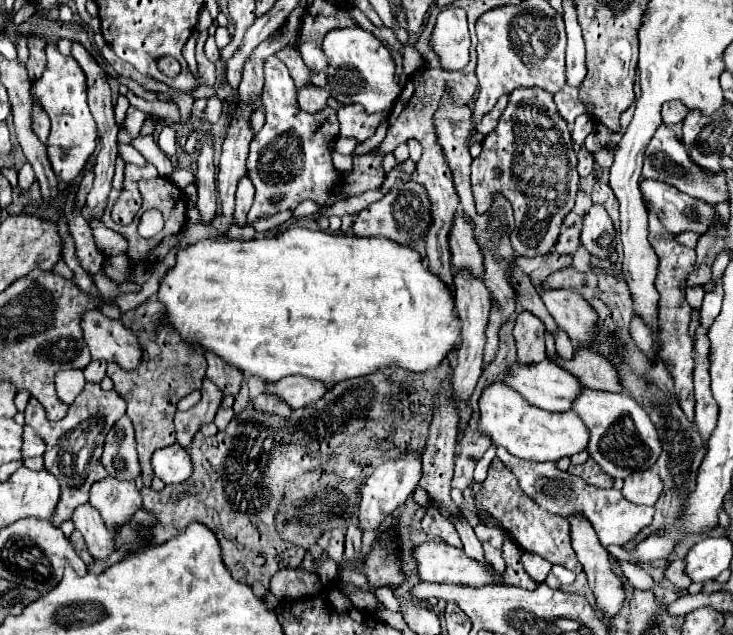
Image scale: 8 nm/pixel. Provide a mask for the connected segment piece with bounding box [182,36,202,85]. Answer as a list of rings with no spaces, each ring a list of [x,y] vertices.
[[[191,36],[185,44],[182,54],[188,64],[191,73],[197,79],[198,83],[201,85],[202,80],[200,79],[200,75],[198,75],[198,65],[195,56],[195,48],[196,39],[193,36]]]

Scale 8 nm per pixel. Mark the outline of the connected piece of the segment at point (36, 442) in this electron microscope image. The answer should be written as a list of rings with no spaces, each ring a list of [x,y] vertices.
[[[24,425],[24,443],[22,443],[22,457],[36,457],[44,453],[44,441],[28,427]]]

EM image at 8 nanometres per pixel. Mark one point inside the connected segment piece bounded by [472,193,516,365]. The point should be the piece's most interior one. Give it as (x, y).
(492, 229)

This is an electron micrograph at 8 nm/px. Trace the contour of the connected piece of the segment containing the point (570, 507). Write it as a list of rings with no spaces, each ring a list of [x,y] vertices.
[[[498,447],[498,455],[500,455],[500,461],[504,465],[508,465],[510,471],[516,473],[520,489],[528,497],[532,497],[532,501],[536,501],[548,513],[554,513],[564,519],[570,519],[574,515],[584,515],[592,523],[592,527],[604,547],[606,545],[624,545],[642,527],[650,525],[650,521],[652,521],[652,515],[654,515],[652,507],[634,505],[634,503],[626,501],[622,497],[622,493],[616,489],[596,489],[596,487],[588,485],[584,479],[558,469],[558,465],[554,461],[544,461],[544,463],[520,461],[518,457],[512,457],[504,447]]]

